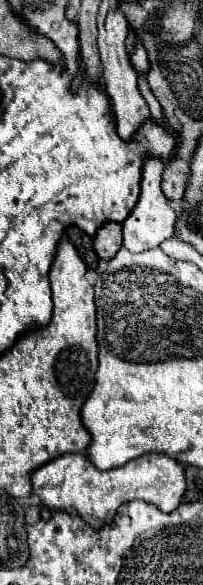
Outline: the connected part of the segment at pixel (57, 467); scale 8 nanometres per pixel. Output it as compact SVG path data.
M66 453L34 471L32 491L38 493L42 505L46 505L48 509L64 509L68 513L80 515L88 525L98 529L114 519L122 503L132 499L154 503L164 513L174 511L186 491L186 473L176 459L160 453L146 453L122 467L108 471L96 469L86 453Z

